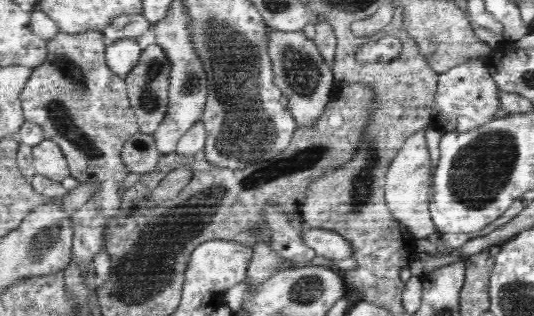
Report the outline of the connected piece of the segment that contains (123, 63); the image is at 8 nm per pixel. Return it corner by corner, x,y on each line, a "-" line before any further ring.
124,38
124,40
118,40
118,42
107,45
106,62
110,70
125,79
130,70
138,64
142,51
138,41

